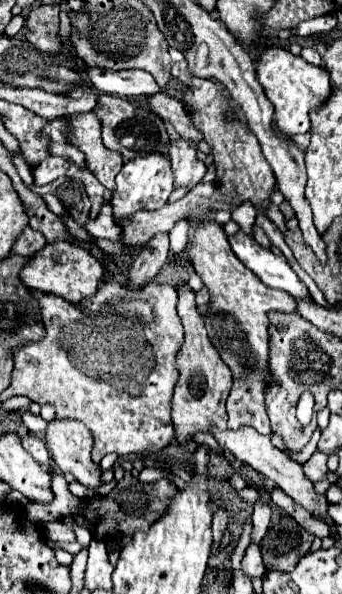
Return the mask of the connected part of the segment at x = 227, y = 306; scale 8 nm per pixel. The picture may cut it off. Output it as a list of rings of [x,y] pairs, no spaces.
[[[213,219],[199,223],[193,235],[193,247],[189,251],[189,261],[203,279],[205,287],[211,293],[209,313],[205,317],[205,327],[209,341],[219,351],[221,359],[227,363],[233,375],[233,389],[227,399],[229,423],[227,429],[239,429],[249,425],[263,435],[271,433],[269,417],[265,411],[263,393],[267,393],[267,381],[271,381],[269,361],[269,313],[297,313],[297,301],[279,289],[271,289],[251,273],[237,257],[231,253],[229,239],[221,225]]]

